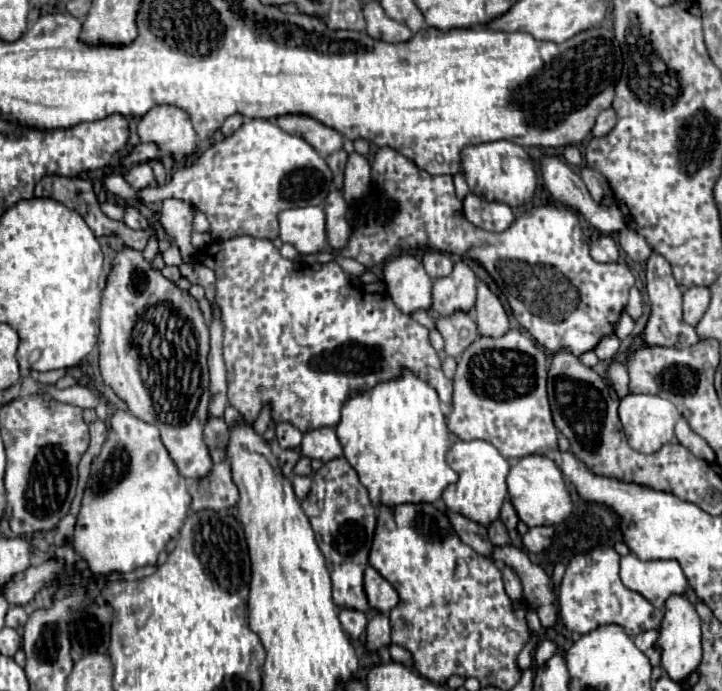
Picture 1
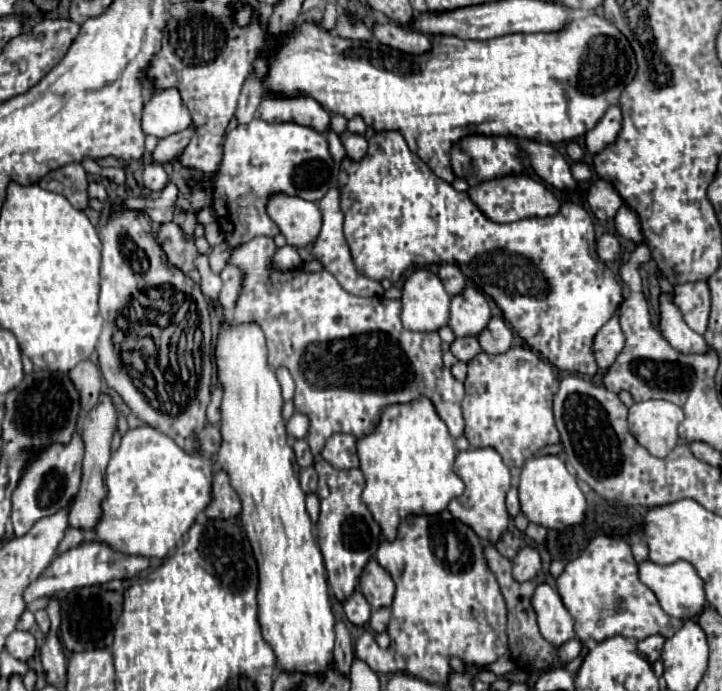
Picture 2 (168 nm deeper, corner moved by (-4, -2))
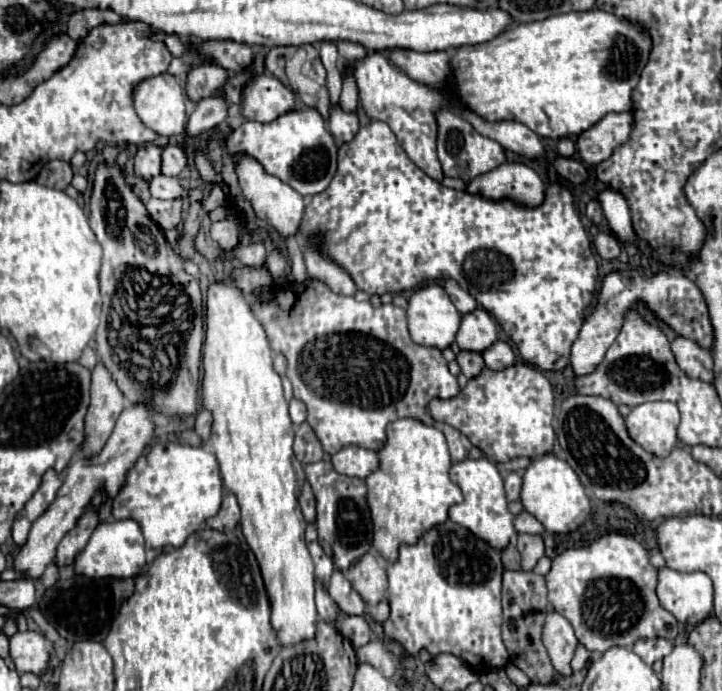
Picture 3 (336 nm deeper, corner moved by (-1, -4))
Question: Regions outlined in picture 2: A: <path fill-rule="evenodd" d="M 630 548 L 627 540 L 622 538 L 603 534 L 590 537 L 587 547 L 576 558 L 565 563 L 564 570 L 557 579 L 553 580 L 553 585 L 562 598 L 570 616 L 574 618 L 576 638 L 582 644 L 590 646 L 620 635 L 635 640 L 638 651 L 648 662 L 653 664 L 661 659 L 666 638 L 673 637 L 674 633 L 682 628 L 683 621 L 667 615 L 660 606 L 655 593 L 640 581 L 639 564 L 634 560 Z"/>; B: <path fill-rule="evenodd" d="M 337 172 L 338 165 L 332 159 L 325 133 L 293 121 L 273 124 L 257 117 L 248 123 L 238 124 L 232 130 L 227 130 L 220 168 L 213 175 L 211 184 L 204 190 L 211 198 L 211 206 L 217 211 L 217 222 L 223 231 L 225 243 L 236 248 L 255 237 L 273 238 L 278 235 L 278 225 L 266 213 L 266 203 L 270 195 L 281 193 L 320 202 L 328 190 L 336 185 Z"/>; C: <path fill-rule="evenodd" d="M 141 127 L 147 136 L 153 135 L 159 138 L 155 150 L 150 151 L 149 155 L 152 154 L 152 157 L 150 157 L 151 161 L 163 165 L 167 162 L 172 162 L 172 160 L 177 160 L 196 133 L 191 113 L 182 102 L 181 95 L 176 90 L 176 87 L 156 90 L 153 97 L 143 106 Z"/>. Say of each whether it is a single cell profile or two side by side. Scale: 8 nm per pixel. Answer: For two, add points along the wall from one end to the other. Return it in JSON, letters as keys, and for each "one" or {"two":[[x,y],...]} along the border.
{"A":{"two":[[665,638],[657,633],[636,641]]},"B":"one","C":{"two":[[192,124],[175,133],[159,140]]}}

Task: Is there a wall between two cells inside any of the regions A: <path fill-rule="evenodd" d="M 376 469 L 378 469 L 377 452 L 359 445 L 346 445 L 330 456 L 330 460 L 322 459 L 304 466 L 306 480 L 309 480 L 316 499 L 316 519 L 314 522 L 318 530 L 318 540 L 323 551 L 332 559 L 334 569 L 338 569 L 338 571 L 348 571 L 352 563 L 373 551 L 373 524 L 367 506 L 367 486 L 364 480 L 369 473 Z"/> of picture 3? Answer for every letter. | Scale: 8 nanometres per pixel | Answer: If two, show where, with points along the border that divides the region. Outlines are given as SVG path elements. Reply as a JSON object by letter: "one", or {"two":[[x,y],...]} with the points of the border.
{"A":{"two":[[330,460],[332,466],[338,472],[359,476],[363,480]]}}

